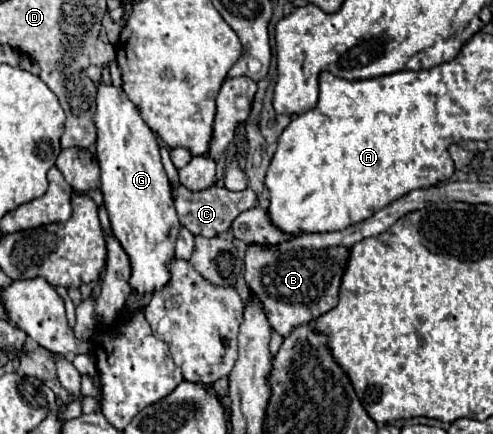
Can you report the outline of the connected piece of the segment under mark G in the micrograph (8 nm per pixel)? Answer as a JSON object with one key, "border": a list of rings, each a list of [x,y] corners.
{"border":[[[96,83],[96,113],[92,117],[98,137],[96,137],[96,159],[102,171],[102,195],[104,195],[104,205],[112,223],[112,233],[114,237],[122,243],[124,251],[130,257],[132,263],[132,289],[138,293],[152,293],[168,283],[168,269],[166,263],[174,257],[174,243],[178,237],[180,221],[176,217],[174,201],[172,201],[172,191],[170,183],[164,171],[164,165],[160,161],[160,147],[156,141],[156,135],[152,129],[146,125],[146,121],[140,115],[140,109],[136,103],[128,99],[128,95],[120,89],[114,87],[112,83]]]}

